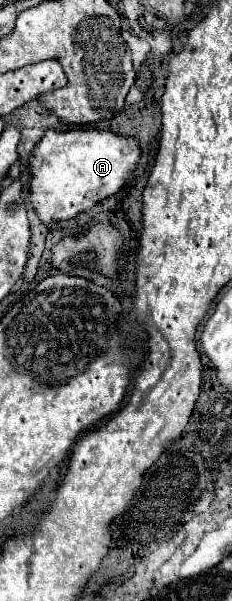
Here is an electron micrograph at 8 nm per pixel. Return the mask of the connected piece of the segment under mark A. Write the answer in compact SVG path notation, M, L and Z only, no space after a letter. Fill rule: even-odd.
M49 129L33 147L29 159L29 199L35 215L49 225L53 221L73 219L81 211L91 209L123 187L125 179L135 171L139 155L141 151L133 137L121 137L97 129Z

